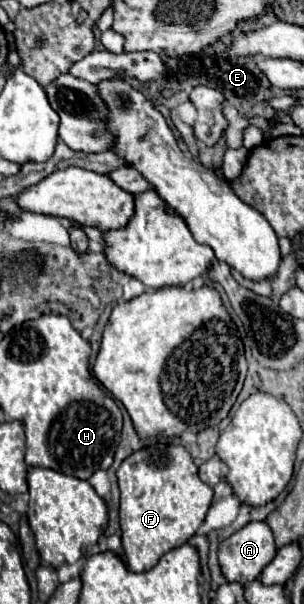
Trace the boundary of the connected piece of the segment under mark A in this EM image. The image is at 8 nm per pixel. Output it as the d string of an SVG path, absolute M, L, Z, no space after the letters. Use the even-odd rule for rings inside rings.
M250 522L218 546L224 578L238 584L256 580L274 554L274 536L266 522Z

